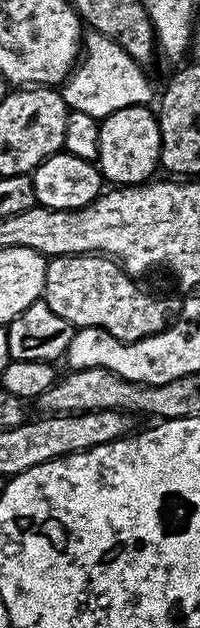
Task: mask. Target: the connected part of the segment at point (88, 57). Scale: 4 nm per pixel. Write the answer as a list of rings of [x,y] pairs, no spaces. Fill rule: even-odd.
[[[95,32],[82,42],[82,57],[62,86],[64,103],[69,111],[81,110],[98,120],[103,120],[118,108],[143,106],[151,103],[152,86],[148,83],[145,67],[131,58],[113,38]]]

